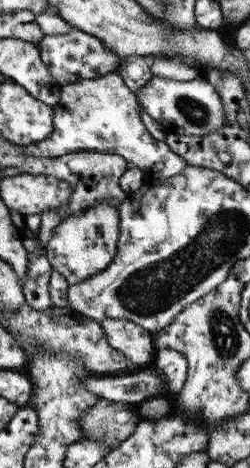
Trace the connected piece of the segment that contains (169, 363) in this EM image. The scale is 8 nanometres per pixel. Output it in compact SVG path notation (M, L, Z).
M155 349L155 363L170 394L180 394L187 381L190 363L176 349Z

